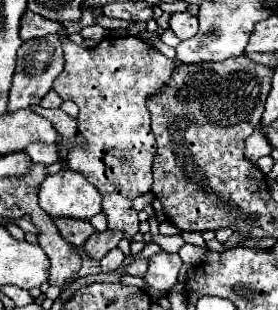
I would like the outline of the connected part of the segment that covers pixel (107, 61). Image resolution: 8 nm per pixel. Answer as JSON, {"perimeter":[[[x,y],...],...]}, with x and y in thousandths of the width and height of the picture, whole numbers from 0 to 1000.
{"perimeter":[[[403,116],[367,129],[345,155],[295,155],[259,142],[245,123],[223,135],[237,213],[216,252],[194,265],[194,290],[223,310],[223,323],[259,323],[288,342],[281,368],[281,432],[295,439],[295,465],[273,465],[245,490],[245,542],[295,555],[324,594],[353,606],[367,626],[367,684],[388,697],[388,735],[446,742],[468,774],[496,748],[496,684],[475,677],[475,645],[540,619],[547,606],[547,523],[561,497],[561,452],[540,419],[540,361],[525,348],[525,316],[583,284],[583,271],[612,252],[633,194],[604,194],[554,148],[525,142],[489,116]]]}

